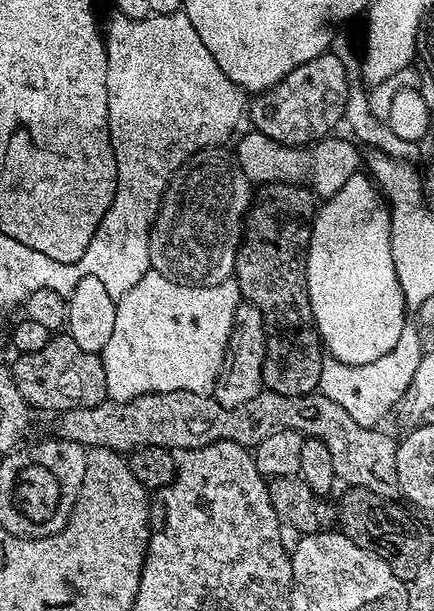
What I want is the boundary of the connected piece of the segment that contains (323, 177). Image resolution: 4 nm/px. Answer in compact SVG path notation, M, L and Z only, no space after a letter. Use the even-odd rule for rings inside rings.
M249 130L237 144L234 159L252 185L270 183L300 183L312 188L318 197L328 198L342 188L348 178L358 173L361 154L352 141L328 136L314 145L303 148L287 147L256 130Z

